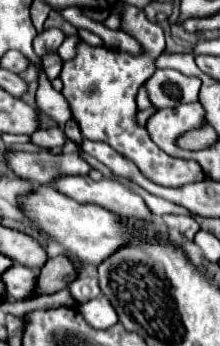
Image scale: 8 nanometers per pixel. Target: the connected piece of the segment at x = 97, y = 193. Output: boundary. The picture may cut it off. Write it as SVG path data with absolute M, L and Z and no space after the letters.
M60 176L54 182L54 188L80 204L98 204L110 212L116 212L118 216L150 220L150 210L146 208L144 200L120 182L106 178L94 182L90 176Z

